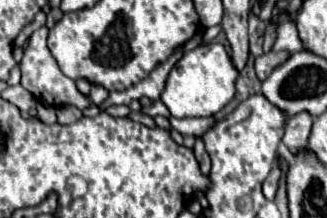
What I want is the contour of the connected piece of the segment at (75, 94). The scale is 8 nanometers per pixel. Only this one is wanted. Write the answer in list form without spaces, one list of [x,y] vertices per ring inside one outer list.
[[[40,27],[32,33],[26,49],[24,49],[24,57],[20,61],[20,69],[22,69],[22,85],[24,89],[28,89],[38,101],[52,101],[56,107],[60,105],[74,105],[78,109],[86,109],[90,105],[90,99],[84,97],[78,89],[76,83],[70,81],[68,77],[62,77],[62,71],[58,69],[58,63],[54,61],[52,53],[48,51],[46,45],[46,37],[48,37],[48,29]]]

